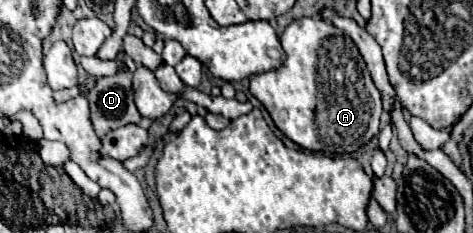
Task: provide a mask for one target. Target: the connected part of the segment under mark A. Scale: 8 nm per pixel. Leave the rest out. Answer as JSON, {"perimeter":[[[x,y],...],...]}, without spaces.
{"perimeter":[[[303,16],[293,20],[279,40],[285,50],[285,62],[277,70],[251,76],[249,86],[251,94],[271,114],[275,126],[289,140],[313,152],[351,154],[369,142],[379,132],[383,106],[381,94],[377,86],[373,86],[369,70],[353,40],[345,38],[343,30],[337,30],[321,16]]]}

